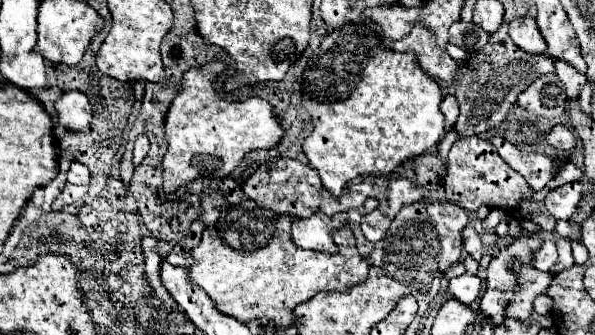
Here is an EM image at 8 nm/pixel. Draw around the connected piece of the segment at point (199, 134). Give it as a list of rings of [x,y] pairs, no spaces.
[[[209,62],[205,66],[191,68],[183,74],[181,90],[171,102],[165,118],[165,136],[169,142],[163,158],[163,190],[175,192],[197,176],[223,178],[229,176],[245,158],[247,152],[257,148],[271,148],[283,134],[279,118],[273,114],[271,104],[263,98],[251,98],[245,102],[227,102],[217,96],[211,82],[217,72],[227,66],[223,62]]]

